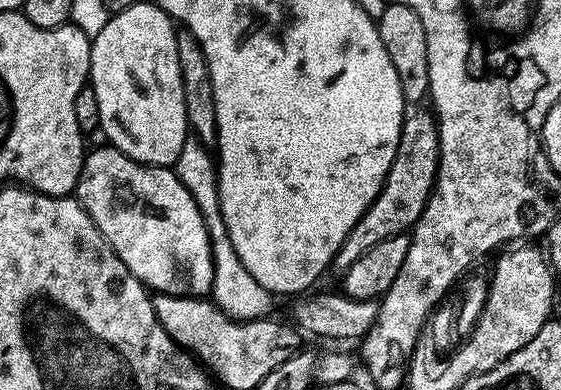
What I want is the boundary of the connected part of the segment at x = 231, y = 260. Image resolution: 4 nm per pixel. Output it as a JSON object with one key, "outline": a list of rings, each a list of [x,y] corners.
{"outline":[[[189,138],[181,146],[181,154],[177,154],[173,171],[175,177],[185,186],[185,190],[189,190],[189,194],[193,194],[193,202],[197,202],[197,206],[201,210],[207,233],[211,239],[211,257],[215,267],[215,277],[210,295],[223,313],[233,317],[234,320],[262,320],[272,315],[271,300],[273,300],[273,296],[272,293],[265,290],[265,286],[261,286],[261,282],[257,282],[257,278],[253,278],[253,274],[249,274],[249,270],[245,270],[245,262],[241,262],[241,258],[237,258],[237,250],[233,250],[233,242],[229,242],[229,234],[223,221],[221,202],[219,201],[217,160],[212,153],[210,156],[207,152],[210,151],[202,142]]]}

